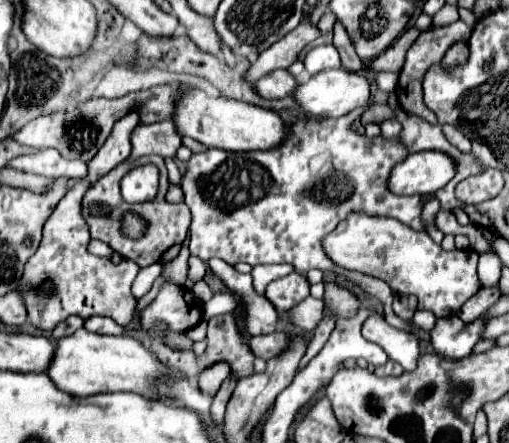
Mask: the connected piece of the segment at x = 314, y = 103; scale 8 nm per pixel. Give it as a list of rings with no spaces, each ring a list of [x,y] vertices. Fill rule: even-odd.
[[[346,68],[340,70],[324,70],[320,74],[314,74],[306,84],[300,84],[294,92],[296,102],[304,108],[306,114],[312,118],[340,118],[356,108],[364,108],[370,104],[372,88],[370,80],[362,74],[346,72]]]

